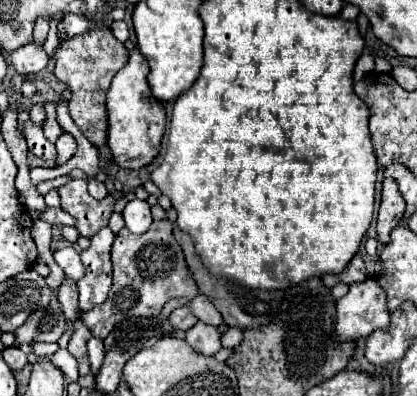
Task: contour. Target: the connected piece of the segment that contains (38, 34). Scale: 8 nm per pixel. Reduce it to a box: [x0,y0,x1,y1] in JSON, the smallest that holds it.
[34,18,48,46]

